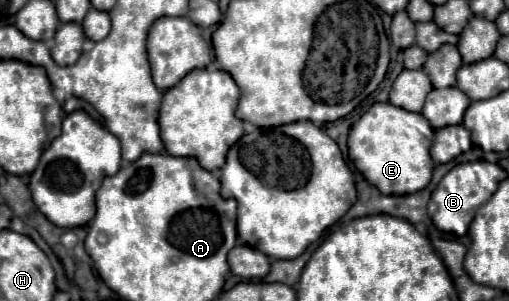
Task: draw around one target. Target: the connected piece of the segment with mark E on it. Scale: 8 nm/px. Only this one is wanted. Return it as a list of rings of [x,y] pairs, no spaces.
[[[375,103],[351,127],[349,157],[365,175],[365,179],[373,183],[383,195],[417,193],[431,181],[433,159],[429,149],[433,145],[433,135],[433,127],[421,113],[411,113],[391,103]]]

